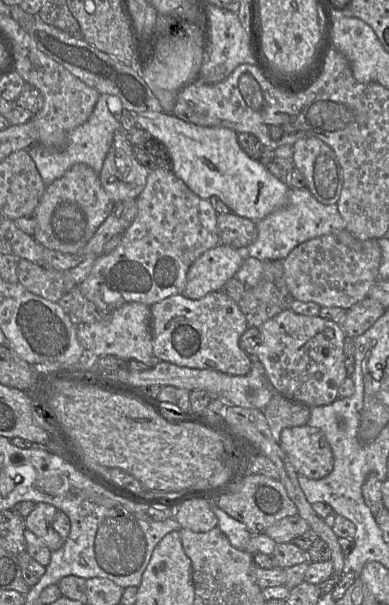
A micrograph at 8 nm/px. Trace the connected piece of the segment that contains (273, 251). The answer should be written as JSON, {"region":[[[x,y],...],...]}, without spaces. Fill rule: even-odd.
{"region":[[[307,187],[289,188],[286,205],[256,222],[256,225],[258,236],[244,250],[244,254],[262,262],[283,260],[296,246],[305,241],[334,231],[346,230],[345,222],[338,211],[337,204],[322,204]]]}

